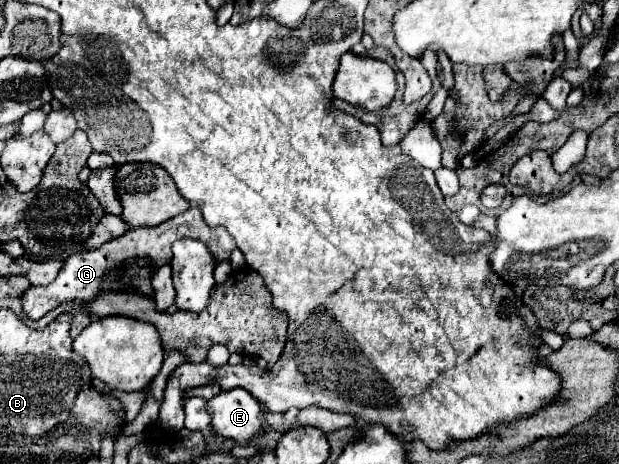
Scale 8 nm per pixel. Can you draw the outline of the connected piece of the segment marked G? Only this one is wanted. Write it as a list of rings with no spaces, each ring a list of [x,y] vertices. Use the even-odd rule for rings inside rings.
[[[192,205],[188,211],[168,219],[168,223],[160,223],[156,227],[138,227],[138,231],[128,231],[124,233],[120,239],[112,239],[108,243],[104,243],[100,249],[90,249],[90,251],[76,251],[74,255],[70,255],[66,259],[66,265],[62,267],[62,271],[58,273],[58,277],[46,285],[46,287],[28,287],[28,291],[24,291],[22,295],[22,309],[26,313],[28,319],[40,319],[44,317],[48,311],[52,311],[54,307],[72,301],[72,299],[82,299],[82,301],[92,301],[102,289],[120,289],[120,291],[134,291],[128,287],[120,287],[120,285],[112,285],[110,273],[114,271],[114,277],[118,277],[118,267],[124,265],[130,257],[134,255],[148,255],[150,261],[154,263],[154,267],[160,267],[164,263],[172,261],[172,253],[170,253],[170,245],[176,239],[200,239],[204,241],[210,251],[214,253],[216,261],[224,261],[230,257],[234,245],[234,239],[228,235],[228,231],[224,231],[224,227],[208,227],[200,215],[200,209],[196,205]]]

